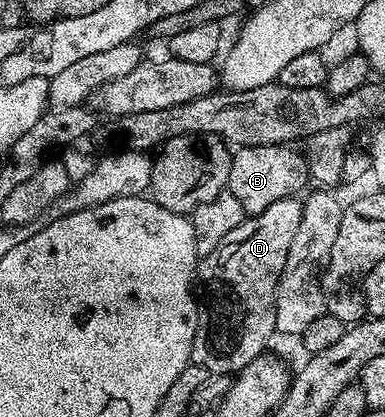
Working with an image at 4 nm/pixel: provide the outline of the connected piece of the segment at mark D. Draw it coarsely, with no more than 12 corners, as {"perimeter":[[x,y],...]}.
{"perimeter":[[285,197],[196,265],[192,363],[242,372],[277,332],[303,203]]}

